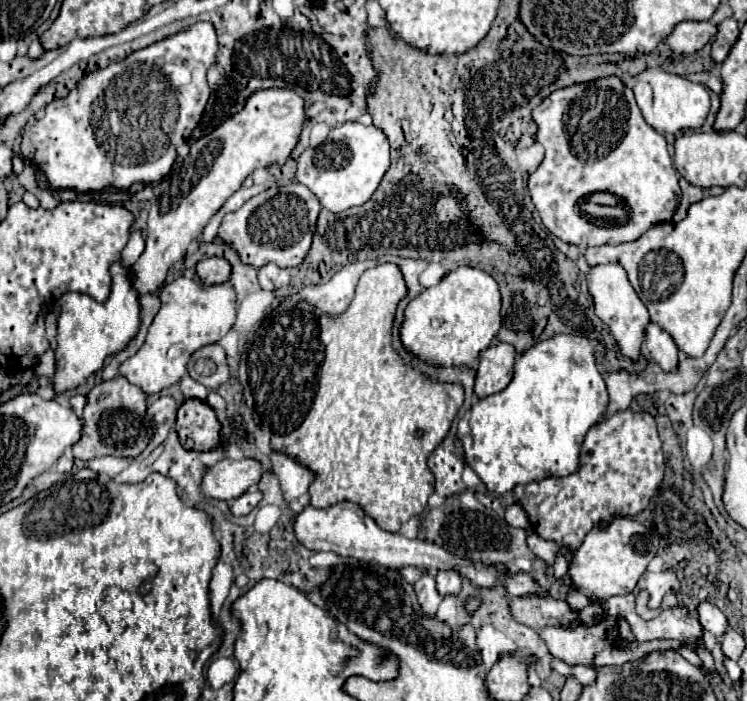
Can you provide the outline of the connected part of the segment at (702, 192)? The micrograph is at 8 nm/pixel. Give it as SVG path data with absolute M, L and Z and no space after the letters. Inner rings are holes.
M679 180L679 184L681 184L681 192L683 192L683 196L681 196L681 204L679 204L679 208L677 208L677 212L675 212L675 216L673 216L673 220L675 222L679 222L679 220L683 220L685 216L687 216L687 208L691 206L691 204L695 204L695 202L699 202L699 200L703 200L703 198L707 198L707 196L719 196L719 194L723 194L725 192L725 188L721 188L721 186L713 186L713 188L699 188L699 186L693 186L693 184L689 184L687 180Z

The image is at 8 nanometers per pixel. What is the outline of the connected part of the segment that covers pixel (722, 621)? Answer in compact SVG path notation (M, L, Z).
M699 602L697 614L699 614L701 626L707 632L711 632L715 636L721 636L727 630L727 618L725 618L725 614L717 606L713 606L709 602Z

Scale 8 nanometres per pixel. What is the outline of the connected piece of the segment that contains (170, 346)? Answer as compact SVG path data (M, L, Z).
M181 276L165 284L159 290L159 298L161 310L149 328L145 344L119 368L119 374L123 374L131 384L139 386L147 396L177 384L187 374L187 362L191 354L205 344L219 342L235 324L237 312L235 290L231 288L231 282L205 286Z

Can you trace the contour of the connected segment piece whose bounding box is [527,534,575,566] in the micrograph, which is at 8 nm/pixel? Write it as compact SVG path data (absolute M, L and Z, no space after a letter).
M531 534L531 536L527 538L527 546L529 546L531 552L533 552L539 560L543 560L547 566L553 566L555 560L557 560L557 556L565 556L567 562L571 562L573 556L575 556L575 550L573 550L573 548L567 548L567 546L555 544L555 542L547 542L547 540L539 538L537 534Z

